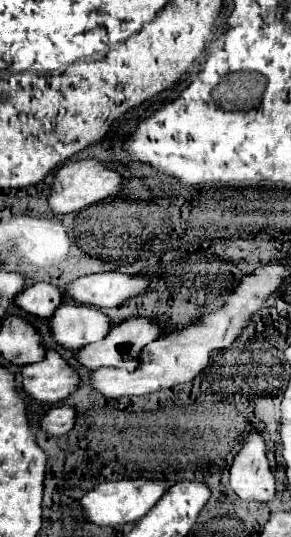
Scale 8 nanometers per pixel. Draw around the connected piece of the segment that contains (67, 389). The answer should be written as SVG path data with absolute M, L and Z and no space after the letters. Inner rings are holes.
M47 351L45 357L33 365L25 365L21 369L23 377L23 391L37 403L57 403L71 395L77 387L77 373L61 359L57 351Z

